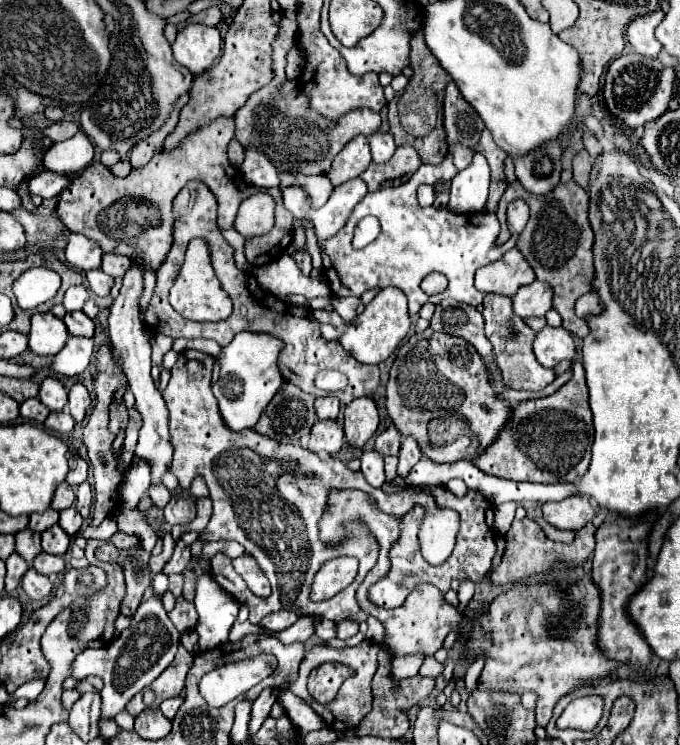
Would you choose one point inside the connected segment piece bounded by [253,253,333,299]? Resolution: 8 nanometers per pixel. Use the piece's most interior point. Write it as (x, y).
(282, 277)

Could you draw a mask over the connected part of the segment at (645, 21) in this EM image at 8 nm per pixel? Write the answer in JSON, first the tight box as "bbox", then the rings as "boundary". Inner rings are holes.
{"bbox":[627,9,663,57],"boundary":[[[657,9],[645,17],[637,17],[635,21],[629,23],[627,27],[627,41],[633,45],[633,49],[641,55],[649,55],[649,57],[657,57],[661,43],[655,39],[653,31],[655,27],[661,23],[663,19],[663,11]]]}

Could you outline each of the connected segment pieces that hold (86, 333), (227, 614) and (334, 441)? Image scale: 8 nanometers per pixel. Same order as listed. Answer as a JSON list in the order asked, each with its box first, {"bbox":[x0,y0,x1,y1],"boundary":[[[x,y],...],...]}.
[{"bbox":[63,311,93,337],"boundary":[[[73,311],[73,313],[67,313],[63,317],[67,329],[71,335],[81,335],[81,337],[93,337],[93,321],[83,313],[83,311]]]},{"bbox":[195,573,239,651],"boundary":[[[205,573],[199,577],[195,587],[195,607],[199,613],[195,631],[199,633],[201,651],[223,645],[231,625],[237,619],[239,603],[225,589],[221,589],[209,573]]]},{"bbox":[309,421,345,455],"boundary":[[[317,421],[311,427],[309,449],[313,453],[335,455],[343,447],[343,441],[345,441],[343,427],[337,421]]]}]

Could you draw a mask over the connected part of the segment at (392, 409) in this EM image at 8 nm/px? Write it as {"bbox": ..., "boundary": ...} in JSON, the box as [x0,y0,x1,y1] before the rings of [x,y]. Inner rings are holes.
{"bbox":[375,329,511,463],"boundary":[[[425,329],[409,337],[395,357],[387,381],[387,413],[401,433],[389,425],[375,439],[375,451],[381,455],[399,455],[401,435],[411,435],[417,439],[423,455],[437,463],[453,463],[459,459],[477,459],[477,455],[481,455],[499,437],[505,423],[509,423],[511,405],[509,401],[499,399],[499,393],[491,385],[491,373],[471,343],[449,333]]]}

